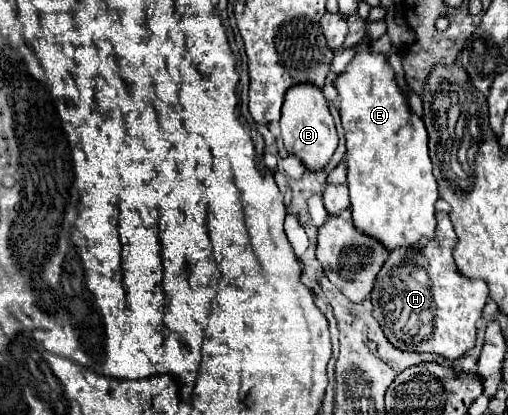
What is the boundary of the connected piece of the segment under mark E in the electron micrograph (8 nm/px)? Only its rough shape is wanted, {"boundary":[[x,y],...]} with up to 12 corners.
{"boundary":[[386,55],[336,79],[352,219],[388,251],[434,237],[424,121]]}

